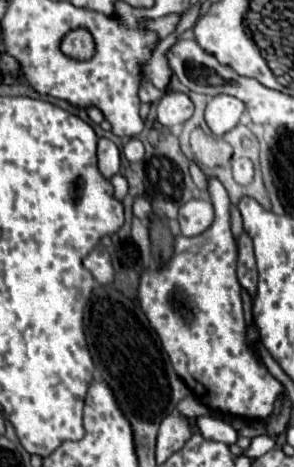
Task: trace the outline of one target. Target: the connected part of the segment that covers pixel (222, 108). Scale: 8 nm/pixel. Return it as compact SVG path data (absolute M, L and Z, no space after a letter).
M217 94L207 104L205 122L215 136L223 136L225 132L237 126L243 112L245 112L245 104L241 100L227 94Z

